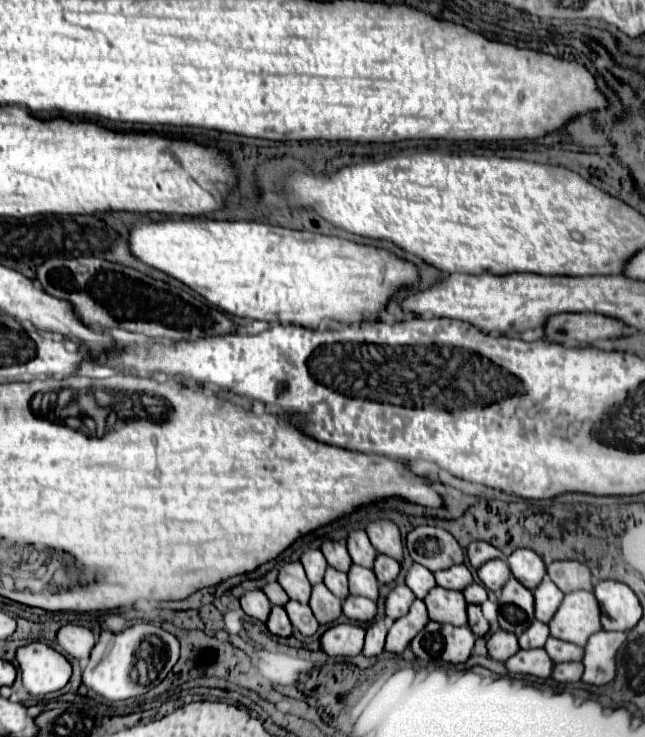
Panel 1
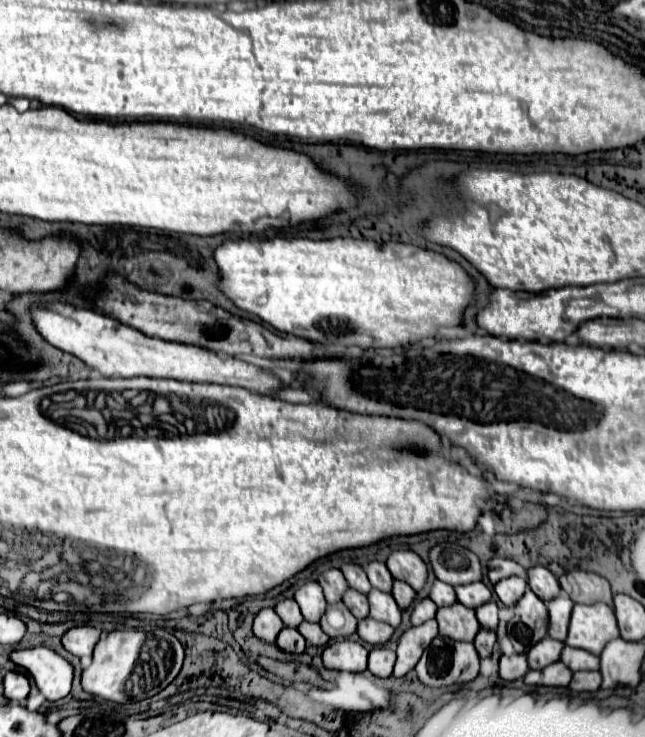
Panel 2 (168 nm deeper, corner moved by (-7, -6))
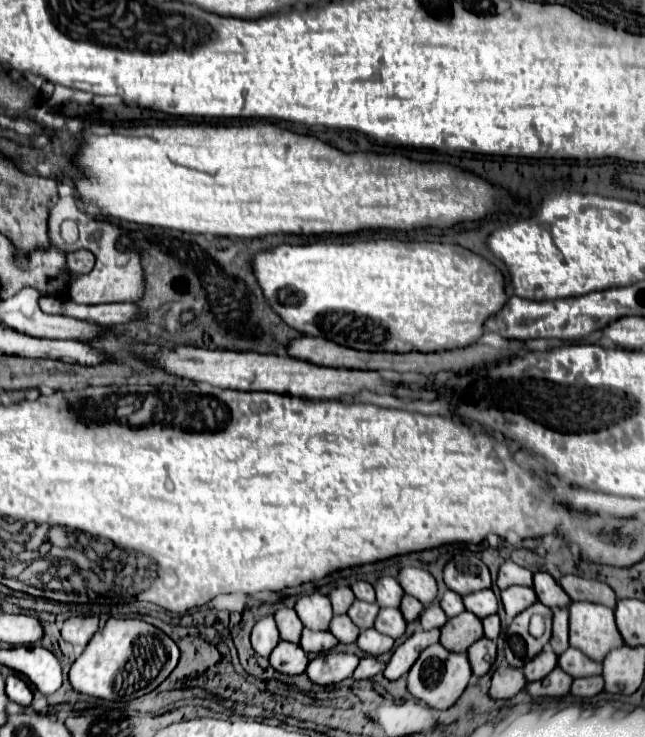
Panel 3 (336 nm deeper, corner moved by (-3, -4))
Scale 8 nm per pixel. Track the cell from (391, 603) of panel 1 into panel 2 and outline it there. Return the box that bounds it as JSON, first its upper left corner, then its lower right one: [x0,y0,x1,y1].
[412,599,438,625]

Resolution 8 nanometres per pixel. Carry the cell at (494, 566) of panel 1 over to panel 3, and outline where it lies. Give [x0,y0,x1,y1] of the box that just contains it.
[500,585,536,617]

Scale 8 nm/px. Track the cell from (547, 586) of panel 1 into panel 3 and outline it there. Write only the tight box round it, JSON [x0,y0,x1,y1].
[550,607,570,655]

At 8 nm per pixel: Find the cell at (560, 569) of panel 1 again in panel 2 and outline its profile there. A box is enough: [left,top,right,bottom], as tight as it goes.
[560,571,612,605]

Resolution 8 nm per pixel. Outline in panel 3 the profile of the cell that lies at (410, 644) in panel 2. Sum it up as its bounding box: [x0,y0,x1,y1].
[384,631,440,679]

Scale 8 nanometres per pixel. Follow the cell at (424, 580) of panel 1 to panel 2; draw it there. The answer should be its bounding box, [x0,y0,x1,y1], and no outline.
[430,581,458,607]

